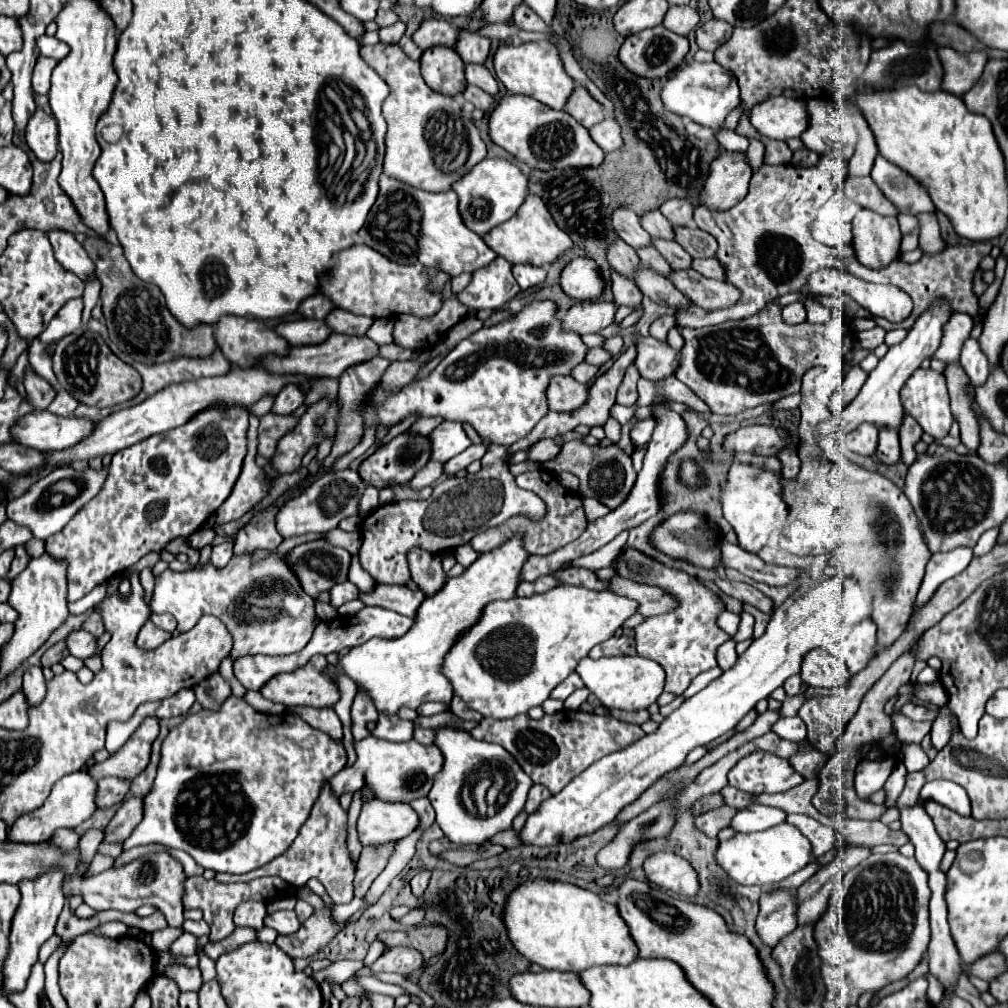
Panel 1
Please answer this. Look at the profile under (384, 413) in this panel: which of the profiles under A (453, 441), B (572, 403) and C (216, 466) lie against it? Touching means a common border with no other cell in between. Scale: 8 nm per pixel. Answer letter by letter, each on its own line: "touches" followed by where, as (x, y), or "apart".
A: touches (453, 421)
B: touches (547, 386)
C: apart

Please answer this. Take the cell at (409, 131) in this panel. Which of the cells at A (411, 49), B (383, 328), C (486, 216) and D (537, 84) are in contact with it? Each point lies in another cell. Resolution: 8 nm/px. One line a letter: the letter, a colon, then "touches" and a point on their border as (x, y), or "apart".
A: touches (406, 53)
B: apart
C: touches (467, 172)
D: apart

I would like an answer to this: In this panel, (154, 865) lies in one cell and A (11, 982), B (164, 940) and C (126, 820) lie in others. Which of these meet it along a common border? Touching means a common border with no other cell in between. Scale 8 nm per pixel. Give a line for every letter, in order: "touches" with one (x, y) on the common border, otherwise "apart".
A: touches (62, 889)
B: touches (175, 926)
C: apart

